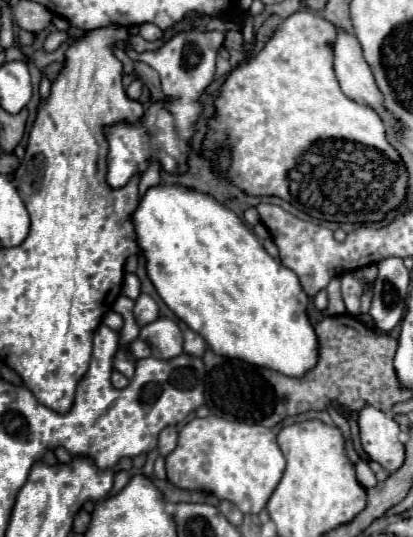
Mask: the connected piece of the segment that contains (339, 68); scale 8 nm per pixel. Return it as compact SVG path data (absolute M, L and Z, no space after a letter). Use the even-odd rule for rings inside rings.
M337 27L337 41L333 45L333 69L341 91L349 99L373 107L381 115L385 125L397 127L397 121L383 107L381 91L377 89L371 69L363 59L363 51L357 37L341 27Z

